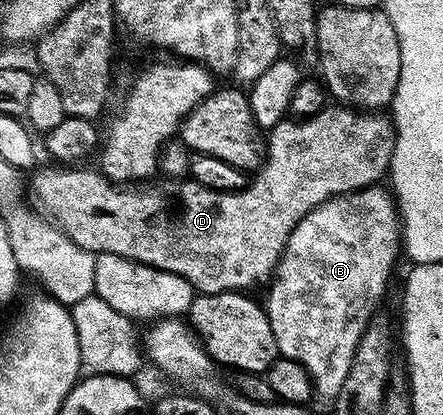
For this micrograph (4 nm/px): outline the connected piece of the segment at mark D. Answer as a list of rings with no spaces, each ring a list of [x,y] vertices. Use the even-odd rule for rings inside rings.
[[[325,105],[317,114],[307,118],[288,117],[282,119],[276,127],[270,128],[265,135],[265,158],[261,166],[254,172],[253,178],[248,182],[242,191],[214,191],[205,189],[205,185],[196,183],[194,179],[160,178],[160,183],[156,181],[148,182],[146,185],[120,185],[113,183],[103,176],[102,171],[92,169],[92,171],[79,171],[83,169],[68,169],[63,165],[50,165],[44,171],[36,170],[35,176],[29,179],[29,187],[35,190],[35,195],[39,198],[39,203],[45,210],[51,211],[50,218],[56,227],[59,227],[67,234],[73,242],[83,247],[87,251],[94,252],[95,255],[113,253],[117,257],[132,259],[138,263],[144,263],[150,267],[156,267],[169,273],[177,273],[177,277],[185,277],[189,285],[194,287],[199,293],[221,293],[222,291],[242,291],[246,292],[247,287],[255,287],[258,283],[266,284],[274,276],[275,269],[279,265],[279,259],[283,256],[283,250],[287,244],[287,239],[293,233],[293,229],[306,217],[313,209],[317,209],[325,201],[336,199],[339,195],[348,195],[354,191],[364,191],[367,187],[376,186],[380,182],[379,178],[388,174],[393,157],[393,145],[395,144],[395,125],[390,118],[383,113],[372,113],[362,109],[356,109],[346,105]]]

